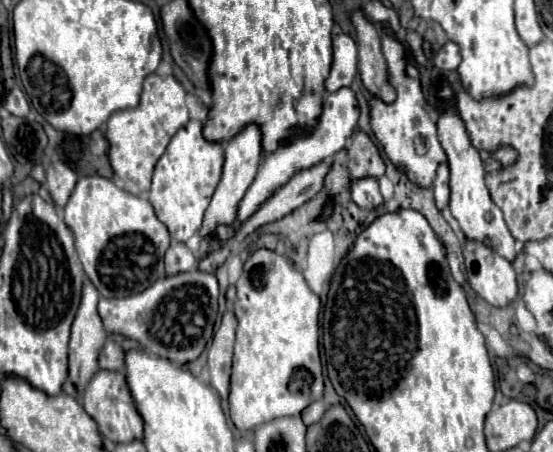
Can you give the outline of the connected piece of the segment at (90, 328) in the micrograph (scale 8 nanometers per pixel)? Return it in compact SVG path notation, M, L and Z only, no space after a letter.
M86 279L84 289L82 289L82 301L80 301L76 319L72 323L70 351L68 351L68 377L78 387L80 393L88 385L92 375L98 371L98 351L102 349L102 345L106 341L106 329L104 329L104 323L102 323L102 319L98 315L98 299L100 299L98 289L92 285L92 281Z

